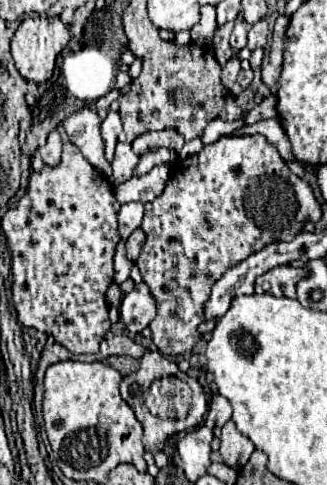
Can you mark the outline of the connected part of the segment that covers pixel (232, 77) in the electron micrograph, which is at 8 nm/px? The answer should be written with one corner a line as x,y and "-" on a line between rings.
228,61
228,63
222,67
222,81
224,81
224,85
234,93
234,96
239,96
240,93
244,91
239,83
236,83
238,71
240,71
240,61

